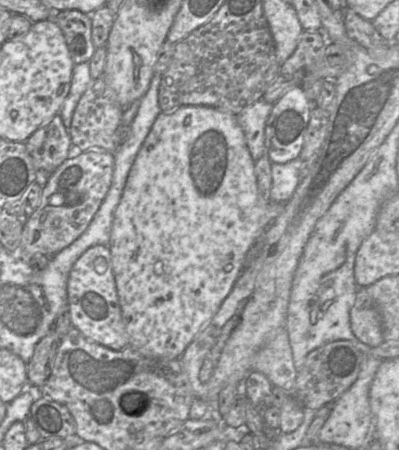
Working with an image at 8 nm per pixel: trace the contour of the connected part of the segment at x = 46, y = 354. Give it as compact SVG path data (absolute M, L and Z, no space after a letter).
M52 329L35 347L34 355L27 365L28 384L34 390L40 389L49 378L61 338Z

